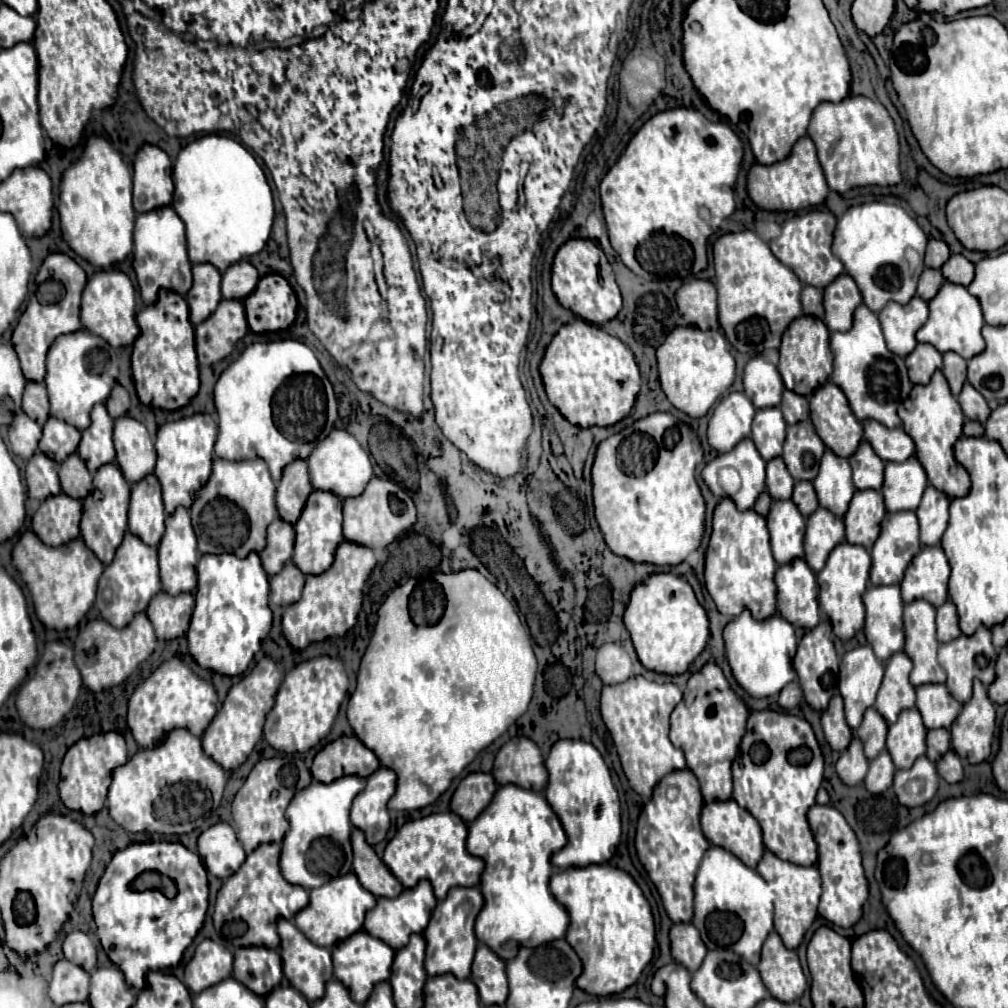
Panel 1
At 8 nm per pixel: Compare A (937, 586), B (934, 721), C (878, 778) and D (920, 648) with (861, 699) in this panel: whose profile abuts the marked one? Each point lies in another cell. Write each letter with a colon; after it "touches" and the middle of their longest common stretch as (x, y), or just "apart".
A: apart
B: apart
C: apart
D: apart

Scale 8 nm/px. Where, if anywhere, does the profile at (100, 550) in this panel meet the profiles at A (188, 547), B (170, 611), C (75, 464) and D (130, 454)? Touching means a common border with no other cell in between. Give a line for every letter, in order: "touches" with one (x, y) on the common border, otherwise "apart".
A: apart
B: apart
C: touches (92, 487)
D: touches (122, 473)

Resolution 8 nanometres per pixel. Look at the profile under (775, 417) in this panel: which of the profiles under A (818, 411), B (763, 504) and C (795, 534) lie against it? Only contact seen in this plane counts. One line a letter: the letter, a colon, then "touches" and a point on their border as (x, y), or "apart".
A: apart
B: apart
C: apart

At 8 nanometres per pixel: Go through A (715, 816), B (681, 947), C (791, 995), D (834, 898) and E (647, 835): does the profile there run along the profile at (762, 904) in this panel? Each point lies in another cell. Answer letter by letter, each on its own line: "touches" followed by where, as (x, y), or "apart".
A: touches (734, 854)
B: touches (700, 935)
C: touches (761, 947)
D: apart
E: touches (694, 881)

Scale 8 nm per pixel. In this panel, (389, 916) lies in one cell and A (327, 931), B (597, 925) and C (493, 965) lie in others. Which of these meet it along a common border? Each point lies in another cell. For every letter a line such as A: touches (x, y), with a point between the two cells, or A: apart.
A: touches (367, 912)
B: apart
C: apart

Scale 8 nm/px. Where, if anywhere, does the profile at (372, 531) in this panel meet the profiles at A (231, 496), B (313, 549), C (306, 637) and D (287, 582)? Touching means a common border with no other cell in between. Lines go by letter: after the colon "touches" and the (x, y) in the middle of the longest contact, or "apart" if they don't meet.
A: apart
B: touches (341, 520)
C: touches (360, 543)
D: apart

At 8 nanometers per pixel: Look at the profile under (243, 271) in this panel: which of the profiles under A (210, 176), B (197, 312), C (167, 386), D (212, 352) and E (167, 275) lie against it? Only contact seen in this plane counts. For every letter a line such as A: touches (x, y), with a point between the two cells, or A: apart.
A: touches (235, 262)
B: touches (220, 286)
C: apart
D: touches (231, 298)
E: apart

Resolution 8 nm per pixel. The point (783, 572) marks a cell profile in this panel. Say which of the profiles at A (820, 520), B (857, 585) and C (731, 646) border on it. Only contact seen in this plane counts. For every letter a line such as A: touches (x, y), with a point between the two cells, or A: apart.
A: touches (809, 566)
B: touches (817, 592)
C: touches (784, 619)

